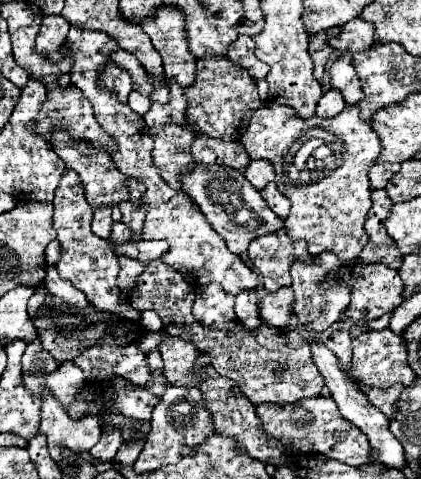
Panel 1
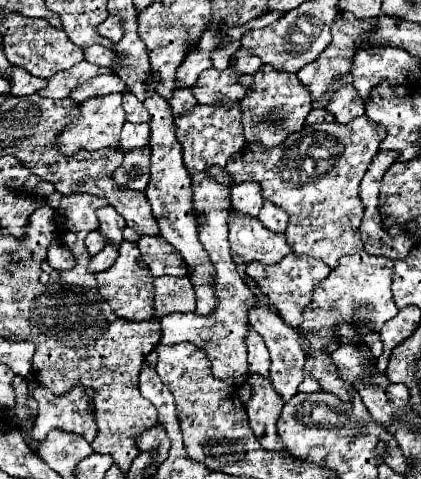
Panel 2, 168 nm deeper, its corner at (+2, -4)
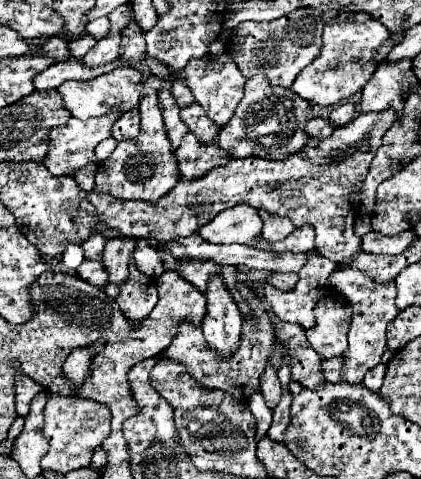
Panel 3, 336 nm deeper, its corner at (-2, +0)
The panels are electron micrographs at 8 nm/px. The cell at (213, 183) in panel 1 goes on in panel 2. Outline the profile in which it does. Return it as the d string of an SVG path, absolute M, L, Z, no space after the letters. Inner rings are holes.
M229 209L229 245L235 263L261 261L273 265L291 253L283 233L265 229L257 217L233 217L233 209Z

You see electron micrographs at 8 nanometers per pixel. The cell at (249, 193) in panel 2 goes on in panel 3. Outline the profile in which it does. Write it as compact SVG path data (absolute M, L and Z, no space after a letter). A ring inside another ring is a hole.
M243 203L221 211L209 225L201 225L197 233L209 243L255 245L257 237L261 237L261 225L257 209Z

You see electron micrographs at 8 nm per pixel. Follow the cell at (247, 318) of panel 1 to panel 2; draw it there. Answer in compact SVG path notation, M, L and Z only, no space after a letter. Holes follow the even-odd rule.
M247 325L247 337L245 337L245 345L247 345L247 353L249 353L249 369L253 373L259 375L269 375L269 351L267 345L263 341L263 337L253 329L253 325Z

